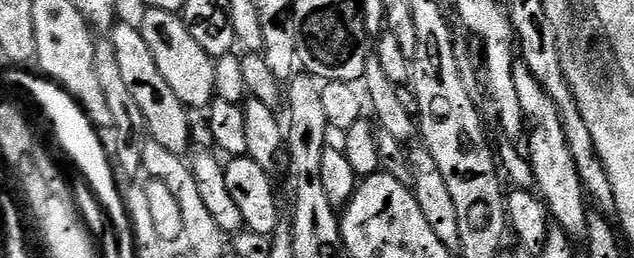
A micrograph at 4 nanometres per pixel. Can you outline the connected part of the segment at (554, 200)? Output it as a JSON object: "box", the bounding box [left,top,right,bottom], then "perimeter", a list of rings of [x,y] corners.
{"box":[514,62,590,241],"perimeter":[[[517,62],[514,66],[514,87],[518,90],[518,103],[522,105],[526,121],[526,155],[532,164],[539,195],[548,205],[551,219],[568,235],[569,240],[587,241],[590,208],[586,203],[582,182],[578,178],[578,166],[574,166],[574,154],[570,152],[570,142],[566,140],[566,130],[558,114],[558,106],[554,106],[554,98],[544,92],[528,64]]]}

